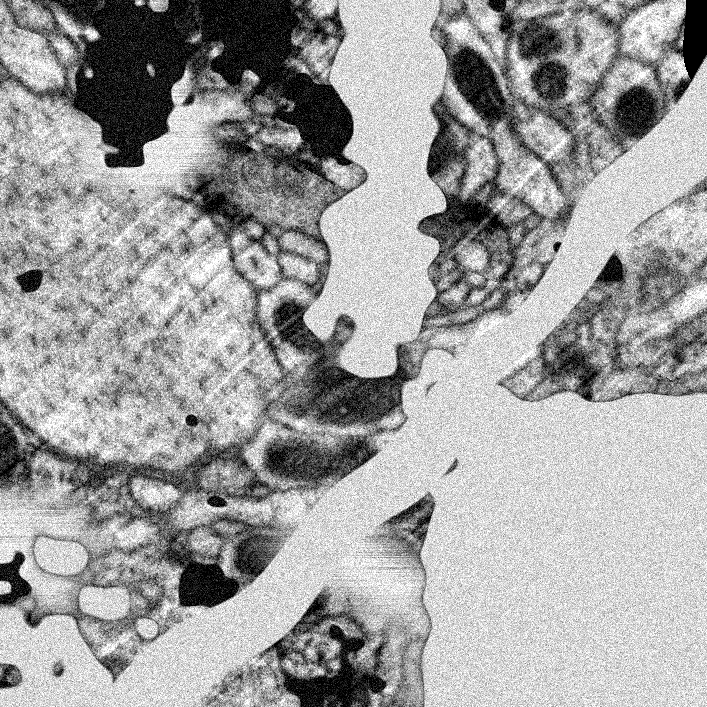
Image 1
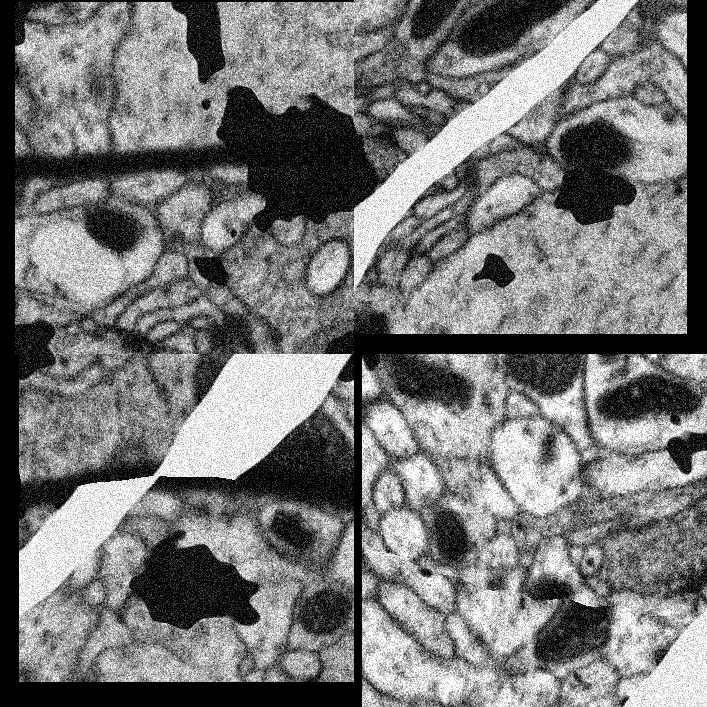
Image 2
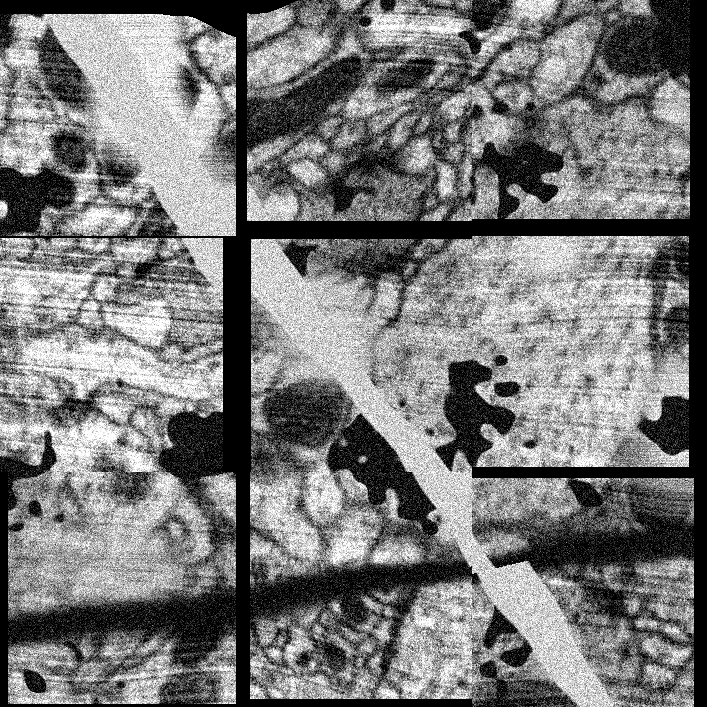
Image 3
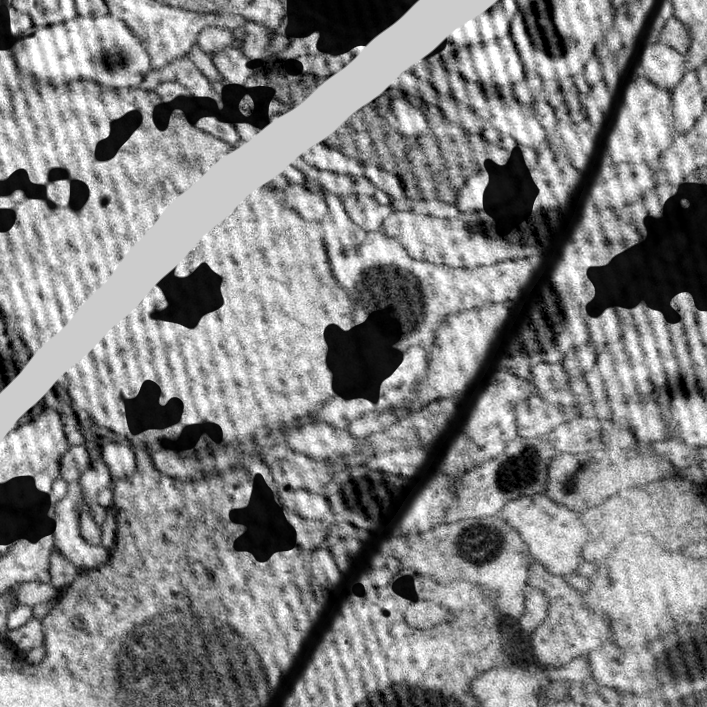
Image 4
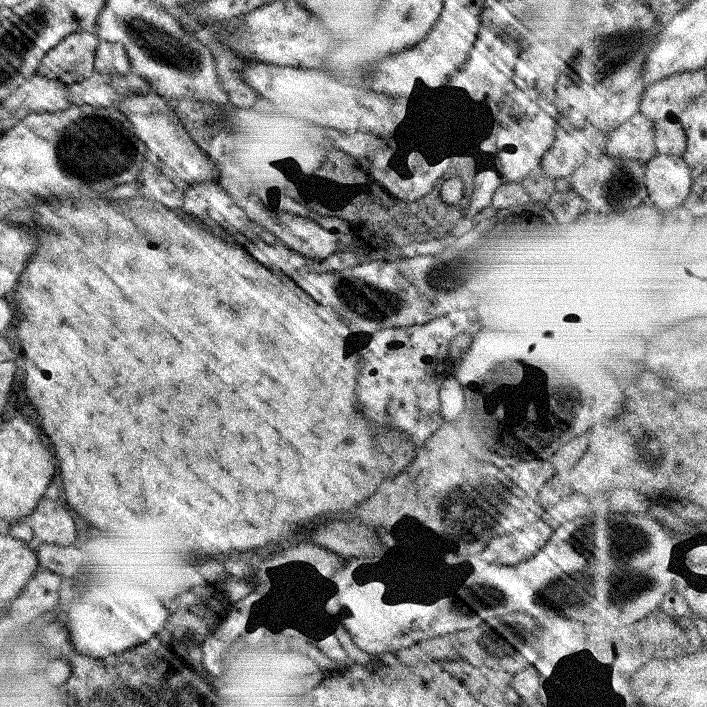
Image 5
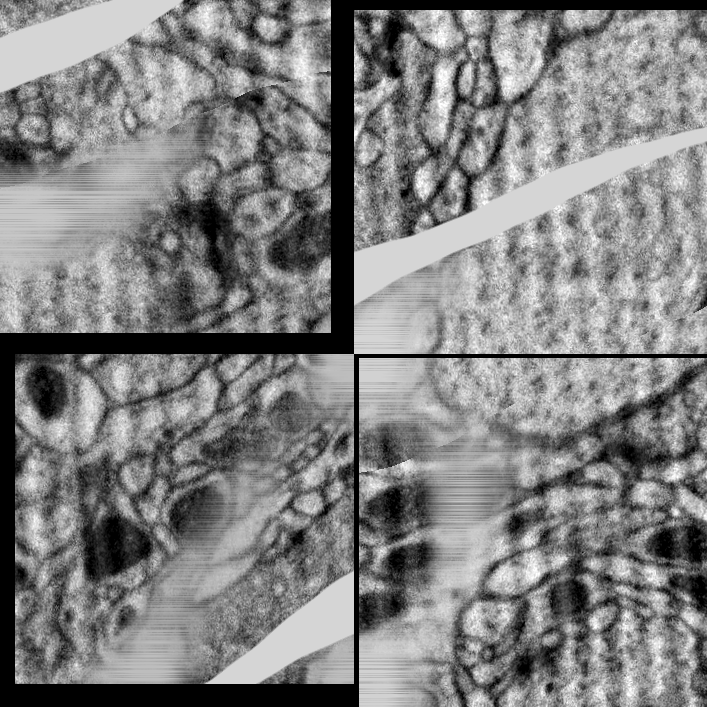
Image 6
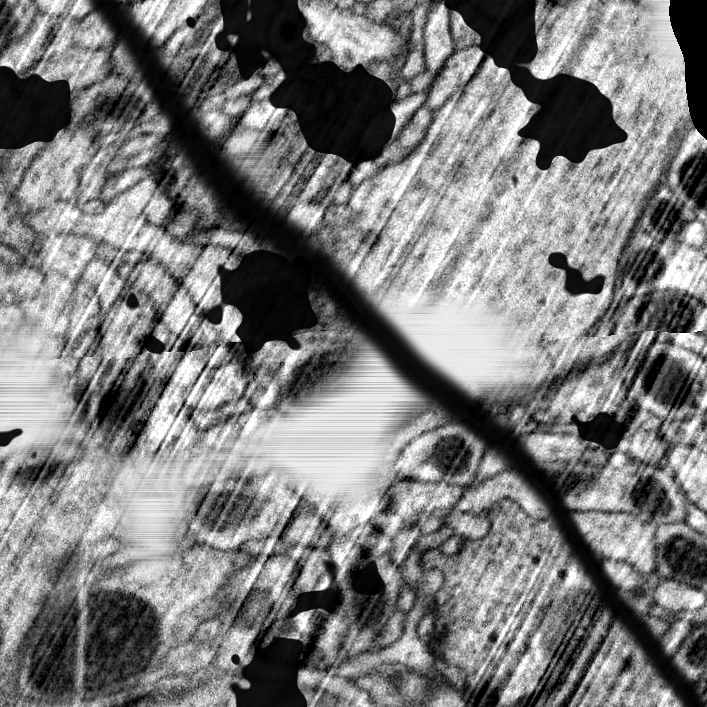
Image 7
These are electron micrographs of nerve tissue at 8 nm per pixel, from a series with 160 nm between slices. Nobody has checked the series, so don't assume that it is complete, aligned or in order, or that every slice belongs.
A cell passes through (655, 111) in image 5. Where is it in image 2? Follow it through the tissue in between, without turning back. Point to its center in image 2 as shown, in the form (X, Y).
(389, 425)

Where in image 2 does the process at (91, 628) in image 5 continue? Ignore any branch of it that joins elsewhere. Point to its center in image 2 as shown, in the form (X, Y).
(328, 269)

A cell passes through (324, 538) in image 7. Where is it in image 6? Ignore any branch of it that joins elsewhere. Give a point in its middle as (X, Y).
(439, 679)

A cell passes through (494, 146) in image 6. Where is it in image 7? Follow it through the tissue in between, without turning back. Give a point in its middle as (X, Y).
(464, 66)

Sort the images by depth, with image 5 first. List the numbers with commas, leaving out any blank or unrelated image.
5, 2, 4, 3, 1, 7, 6

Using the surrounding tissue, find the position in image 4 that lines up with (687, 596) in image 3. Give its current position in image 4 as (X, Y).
(5, 580)

